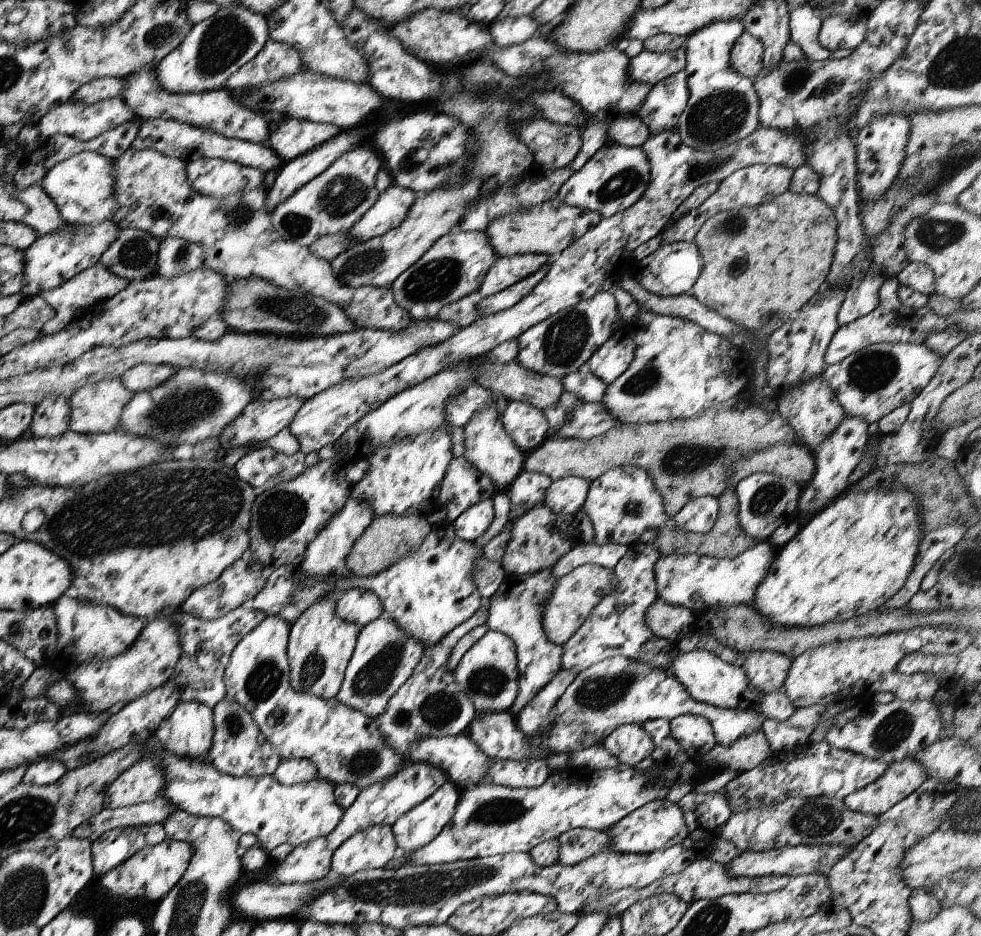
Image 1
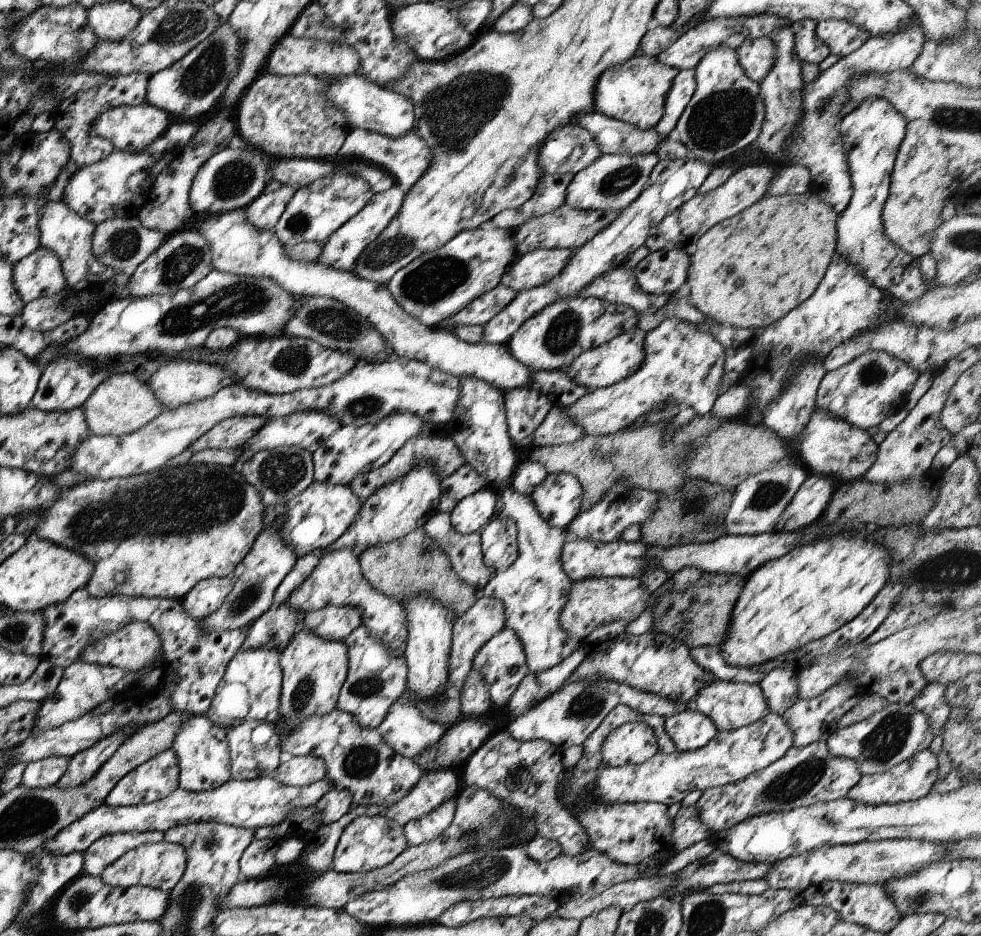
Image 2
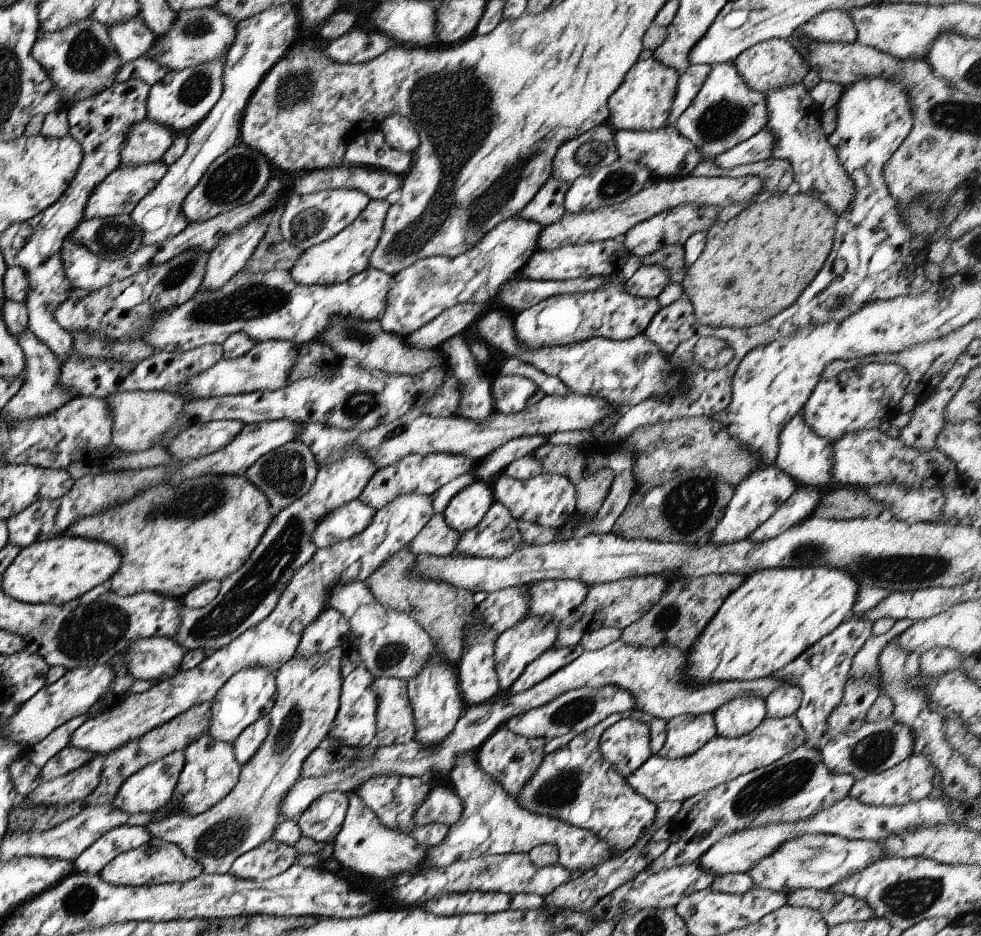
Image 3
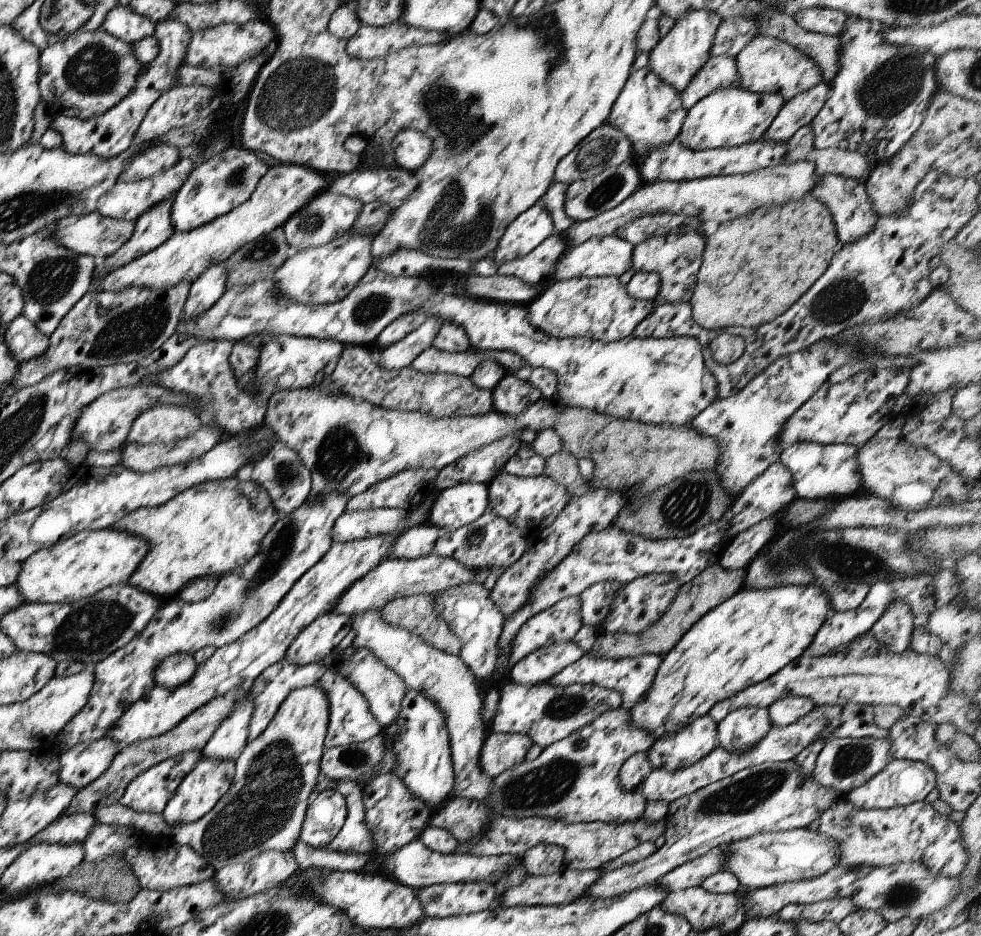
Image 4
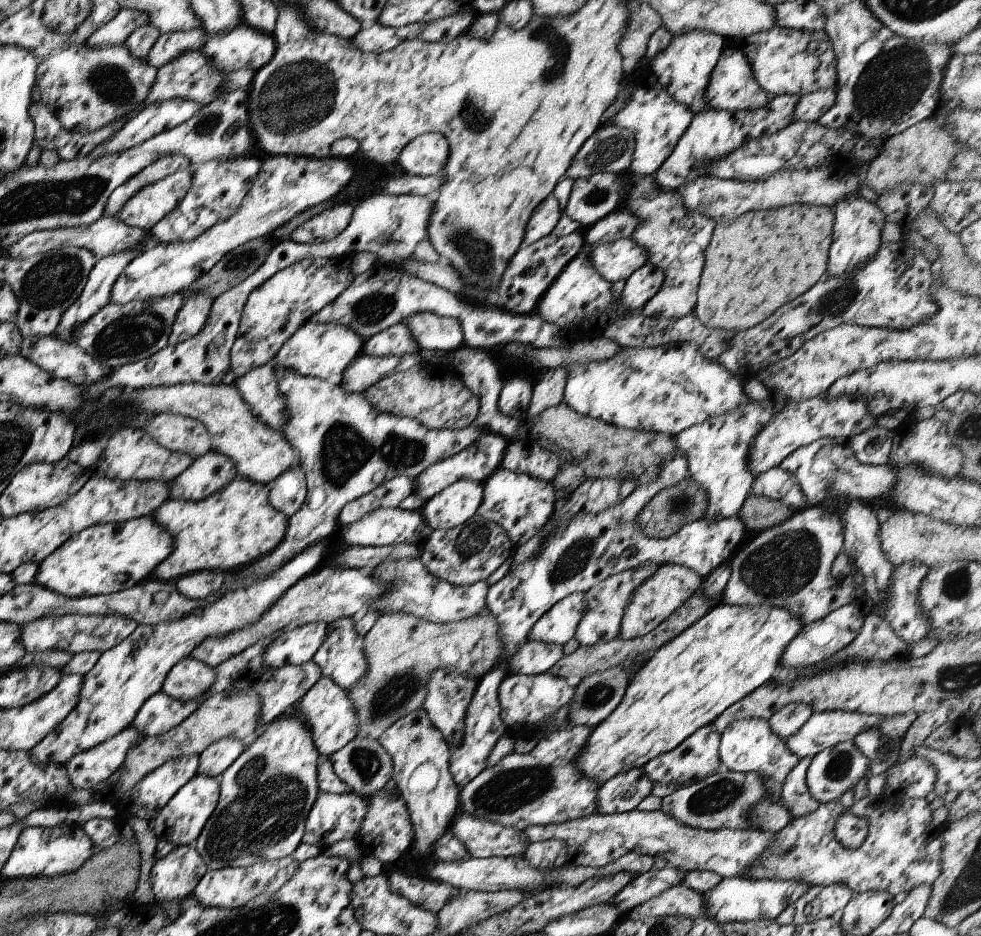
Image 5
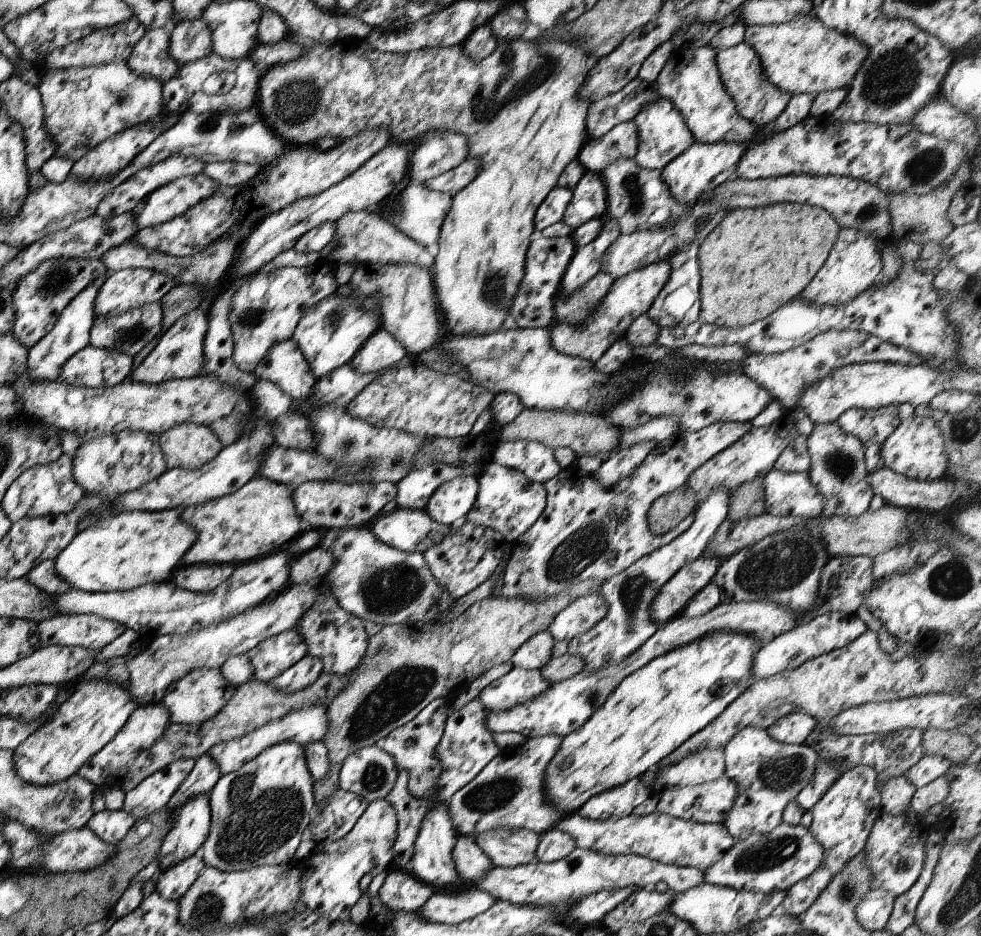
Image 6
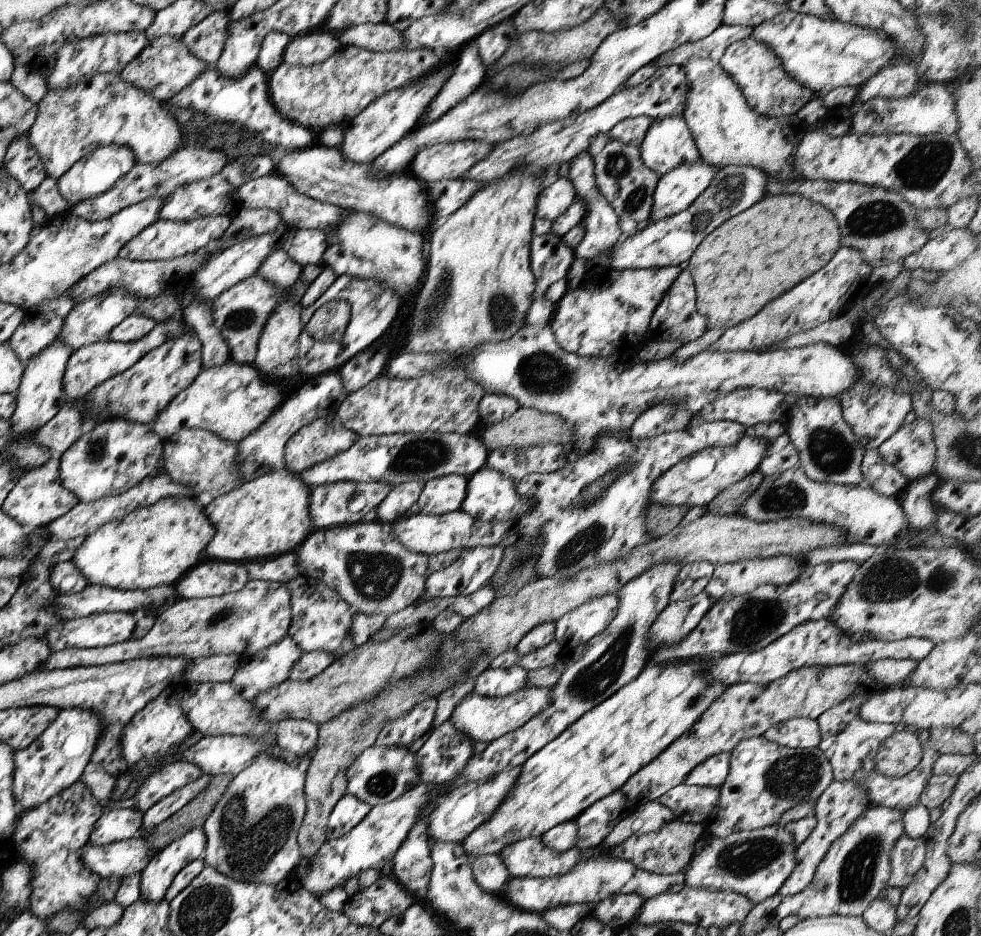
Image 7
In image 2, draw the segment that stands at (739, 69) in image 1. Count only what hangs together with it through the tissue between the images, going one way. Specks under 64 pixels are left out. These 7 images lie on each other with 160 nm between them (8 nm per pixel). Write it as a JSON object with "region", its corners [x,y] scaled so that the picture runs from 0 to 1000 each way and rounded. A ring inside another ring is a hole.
{"region":[[[784,41],[760,43],[749,56],[759,81],[772,90],[780,83],[789,67],[789,47]]]}

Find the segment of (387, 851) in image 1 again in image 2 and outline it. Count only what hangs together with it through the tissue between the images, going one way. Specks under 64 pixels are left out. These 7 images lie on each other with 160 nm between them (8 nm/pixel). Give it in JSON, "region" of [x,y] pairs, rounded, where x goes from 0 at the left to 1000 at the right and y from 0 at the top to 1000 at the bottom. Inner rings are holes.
{"region":[[[367,870],[352,882],[343,900],[336,927],[345,933],[369,933],[388,927],[409,912],[415,904],[408,880],[392,871]]]}

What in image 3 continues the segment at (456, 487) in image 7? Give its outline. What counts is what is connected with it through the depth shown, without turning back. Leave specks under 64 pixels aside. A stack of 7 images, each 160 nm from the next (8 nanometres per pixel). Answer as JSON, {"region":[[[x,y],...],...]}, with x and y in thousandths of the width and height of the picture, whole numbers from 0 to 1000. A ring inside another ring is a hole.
{"region":[[[484,513],[466,526],[450,549],[454,560],[469,571],[485,561],[503,536],[502,522]]]}

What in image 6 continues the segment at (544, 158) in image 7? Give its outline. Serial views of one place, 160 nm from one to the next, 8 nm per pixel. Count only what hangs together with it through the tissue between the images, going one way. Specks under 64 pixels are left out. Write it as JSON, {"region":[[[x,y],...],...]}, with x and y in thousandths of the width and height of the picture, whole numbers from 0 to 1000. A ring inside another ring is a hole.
{"region":[[[645,82],[628,99],[616,103],[599,110],[596,123],[598,149],[608,149],[621,141],[628,132],[645,126],[663,110],[671,105],[669,88],[655,88]],[[478,168],[464,179],[437,191],[431,197],[442,204],[463,207],[474,201],[486,188],[488,181],[488,169]]]}

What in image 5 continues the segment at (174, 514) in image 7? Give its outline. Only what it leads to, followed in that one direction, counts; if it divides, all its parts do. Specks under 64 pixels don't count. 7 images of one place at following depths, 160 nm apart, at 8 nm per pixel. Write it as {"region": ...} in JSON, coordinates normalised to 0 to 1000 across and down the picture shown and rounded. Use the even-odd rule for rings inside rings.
{"region":[[[156,548],[125,558],[93,561],[78,571],[73,571],[39,601],[39,610],[34,623],[67,638],[110,636],[153,618],[155,609],[172,594],[175,583],[173,571],[159,560]]]}

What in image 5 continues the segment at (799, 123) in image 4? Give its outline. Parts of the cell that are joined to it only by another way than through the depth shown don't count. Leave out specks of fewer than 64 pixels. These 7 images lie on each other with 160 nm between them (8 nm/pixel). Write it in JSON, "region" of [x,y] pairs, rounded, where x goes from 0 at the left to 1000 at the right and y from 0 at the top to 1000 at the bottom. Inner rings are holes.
{"region":[[[851,94],[837,95],[822,101],[817,101],[810,112],[807,130],[832,129],[838,122],[841,122],[841,119],[846,113],[849,113],[851,104]]]}

